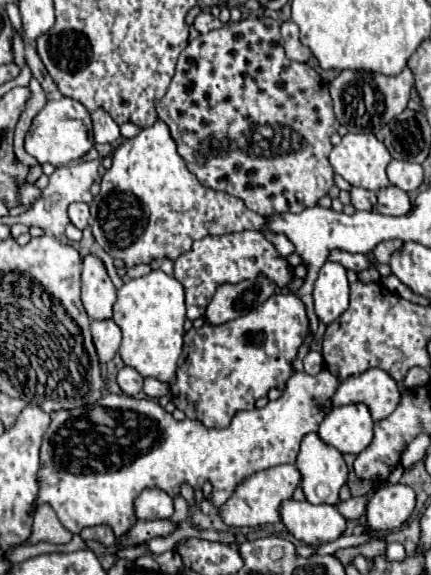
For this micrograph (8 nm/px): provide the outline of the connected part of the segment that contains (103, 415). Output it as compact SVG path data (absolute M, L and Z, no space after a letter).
M326 369L318 375L294 373L288 379L280 399L270 401L264 409L238 413L224 429L206 429L200 421L190 419L176 421L148 397L138 399L114 393L104 393L94 407L84 411L82 407L72 411L54 411L50 415L52 421L40 449L40 493L36 505L50 503L62 525L72 533L80 533L84 527L92 525L110 525L118 539L124 537L124 533L128 533L132 527L132 521L136 521L134 501L148 487L158 487L170 497L178 497L182 483L188 483L192 489L200 489L204 481L210 481L214 487L214 507L220 509L220 505L224 505L224 501L228 501L228 497L234 493L236 485L246 477L282 463L296 461L302 437L318 431L322 419L332 409L332 395L336 393L338 383L340 381Z

